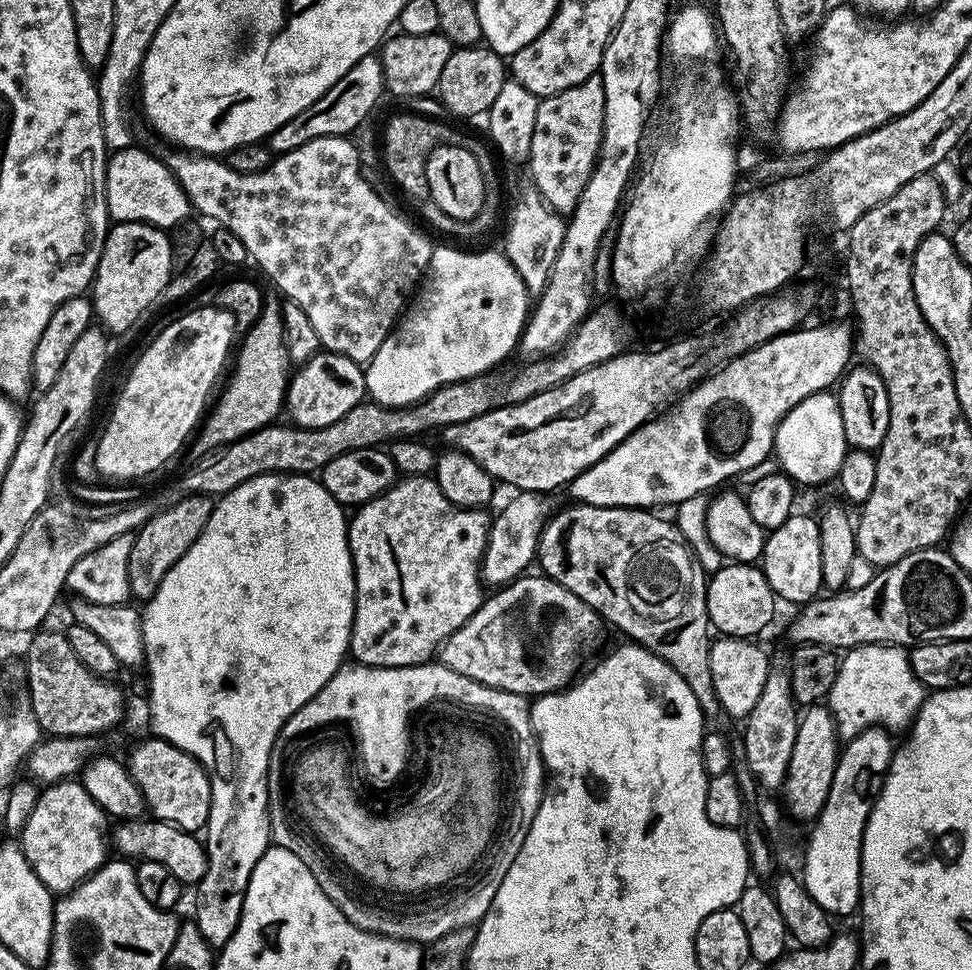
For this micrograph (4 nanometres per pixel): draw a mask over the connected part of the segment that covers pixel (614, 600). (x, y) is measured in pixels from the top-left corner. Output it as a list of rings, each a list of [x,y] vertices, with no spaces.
[[[569,503],[569,508],[553,511],[536,547],[539,571],[554,582],[566,586],[570,594],[578,594],[586,606],[593,608],[605,625],[613,624],[625,632],[629,641],[643,646],[662,658],[690,686],[705,717],[721,715],[718,694],[714,694],[714,678],[710,678],[710,621],[708,593],[702,569],[686,538],[671,519],[663,520],[647,508],[603,508],[589,504]]]

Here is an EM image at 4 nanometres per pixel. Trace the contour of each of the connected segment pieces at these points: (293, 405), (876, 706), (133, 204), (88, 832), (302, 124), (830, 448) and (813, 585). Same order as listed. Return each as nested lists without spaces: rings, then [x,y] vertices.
[[[321,350],[291,373],[286,393],[286,412],[292,415],[291,423],[295,427],[321,428],[338,422],[338,418],[342,418],[342,414],[350,414],[350,410],[354,410],[354,406],[365,403],[365,400],[364,368],[342,354]]]
[[[862,644],[859,648],[849,648],[840,660],[840,669],[834,678],[834,686],[830,690],[826,707],[836,719],[836,731],[841,741],[854,739],[862,730],[886,726],[889,733],[897,734],[909,727],[916,718],[916,712],[924,705],[926,689],[908,661],[908,652],[895,644]]]
[[[133,146],[111,153],[104,165],[104,189],[108,215],[115,223],[138,222],[152,224],[156,228],[172,230],[190,213],[188,195],[176,180],[167,163],[151,156],[144,148]]]
[[[68,778],[41,791],[34,810],[30,810],[30,818],[26,818],[24,831],[19,833],[18,843],[34,874],[54,894],[63,894],[78,887],[109,859],[110,820],[98,802],[86,794],[83,784]]]
[[[379,55],[362,58],[354,66],[350,66],[350,70],[346,70],[346,74],[342,74],[342,78],[338,78],[338,82],[334,82],[334,86],[330,86],[330,90],[322,94],[322,98],[318,98],[318,102],[314,102],[306,110],[302,110],[302,114],[290,118],[290,122],[278,126],[278,130],[270,133],[266,141],[267,146],[272,153],[279,154],[294,150],[298,146],[306,146],[306,142],[314,138],[347,137],[359,123],[372,116],[370,114],[375,110],[380,95],[385,95],[385,92]]]
[[[819,392],[804,398],[795,408],[788,411],[776,427],[773,453],[785,475],[800,486],[814,486],[839,475],[845,454],[845,430],[839,399],[831,392]]]
[[[793,514],[782,526],[771,529],[764,541],[762,571],[770,582],[772,591],[781,601],[789,600],[795,606],[803,606],[815,600],[822,592],[822,546],[820,525],[808,516]]]

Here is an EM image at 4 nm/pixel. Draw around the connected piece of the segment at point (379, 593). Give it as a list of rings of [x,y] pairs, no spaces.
[[[432,476],[397,479],[381,496],[359,505],[348,520],[348,545],[356,575],[356,609],[352,619],[350,656],[371,668],[410,667],[427,664],[440,645],[478,611],[486,599],[480,563],[492,529],[484,508],[459,508],[442,494]]]

